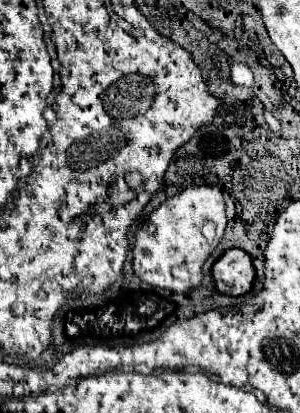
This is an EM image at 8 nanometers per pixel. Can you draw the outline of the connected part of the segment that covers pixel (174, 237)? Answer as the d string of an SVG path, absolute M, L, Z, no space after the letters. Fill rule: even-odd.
M193 186L167 198L139 228L133 246L135 274L151 286L187 294L203 282L203 264L217 248L227 226L225 200L217 186Z

